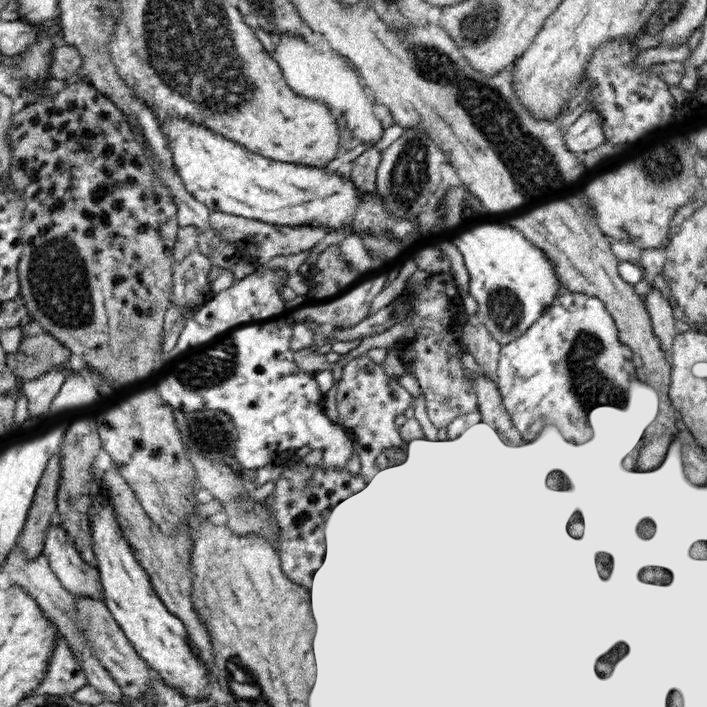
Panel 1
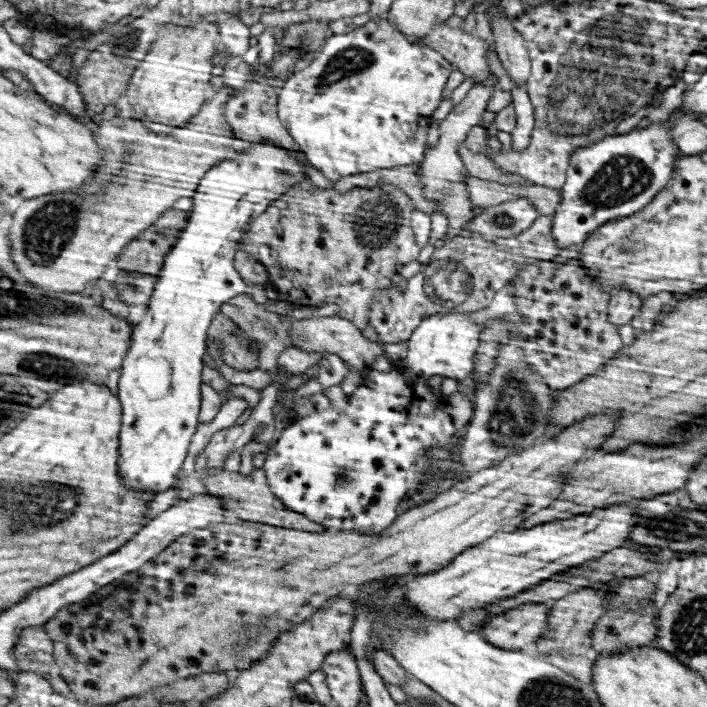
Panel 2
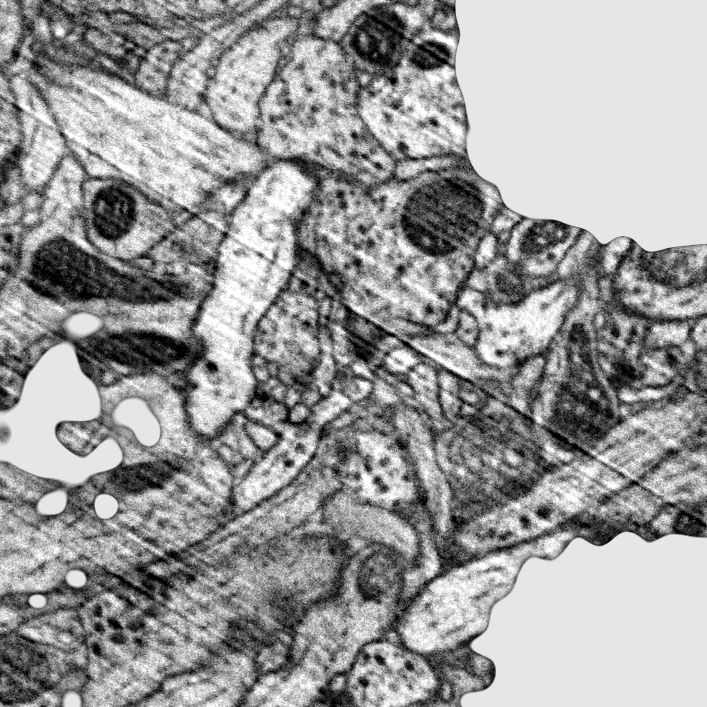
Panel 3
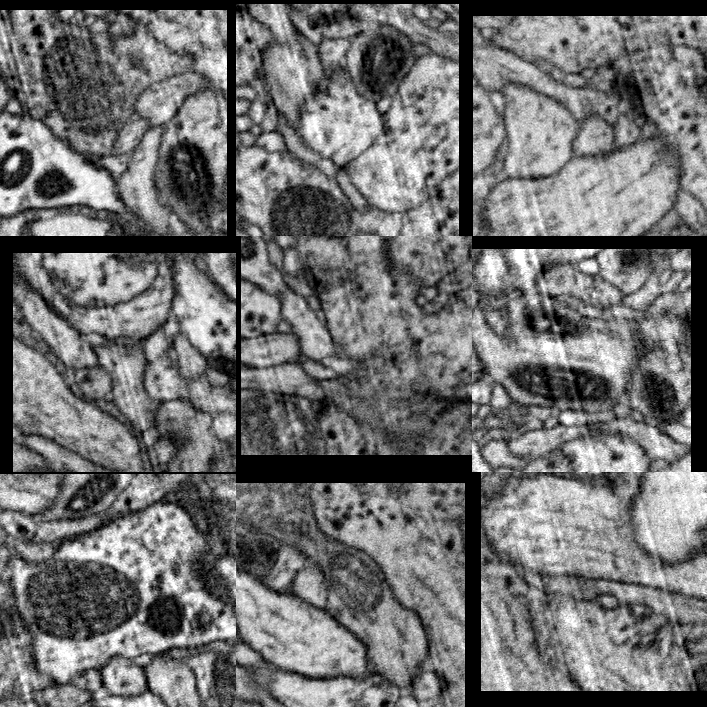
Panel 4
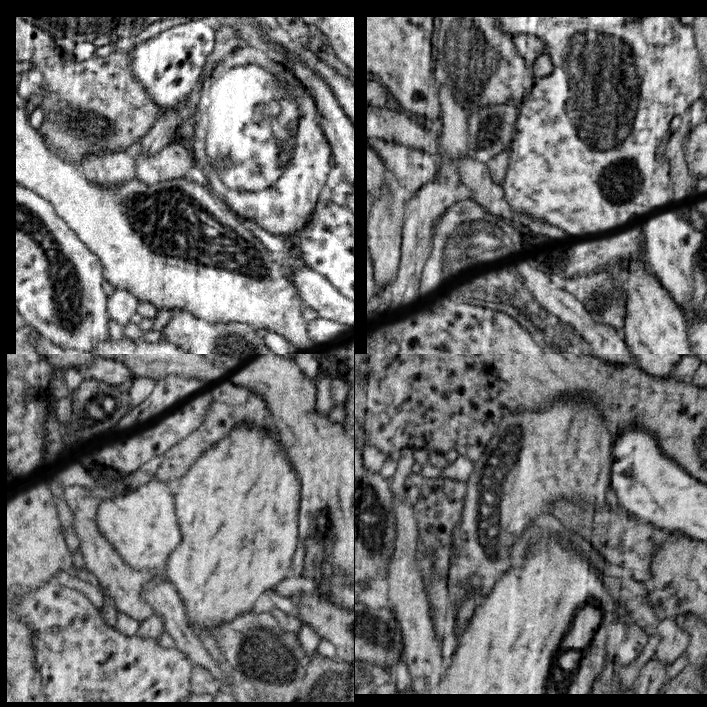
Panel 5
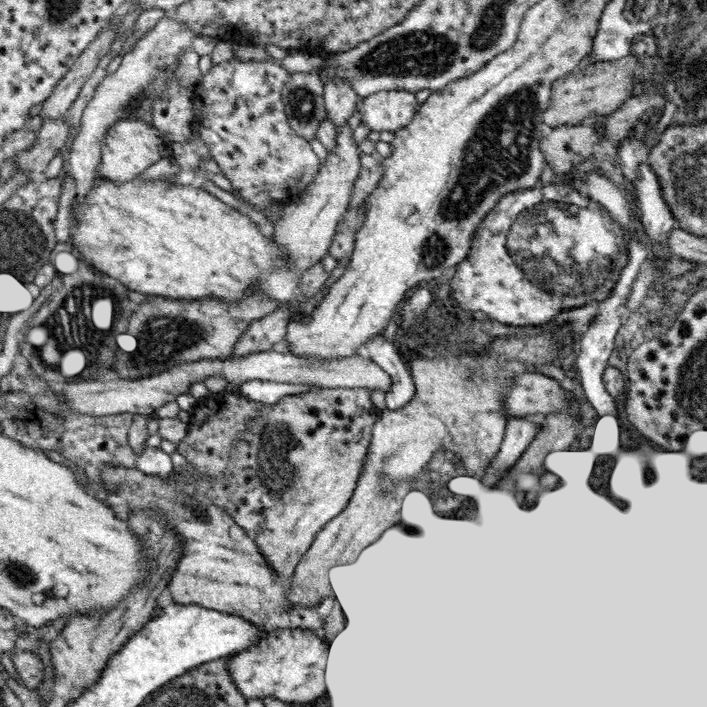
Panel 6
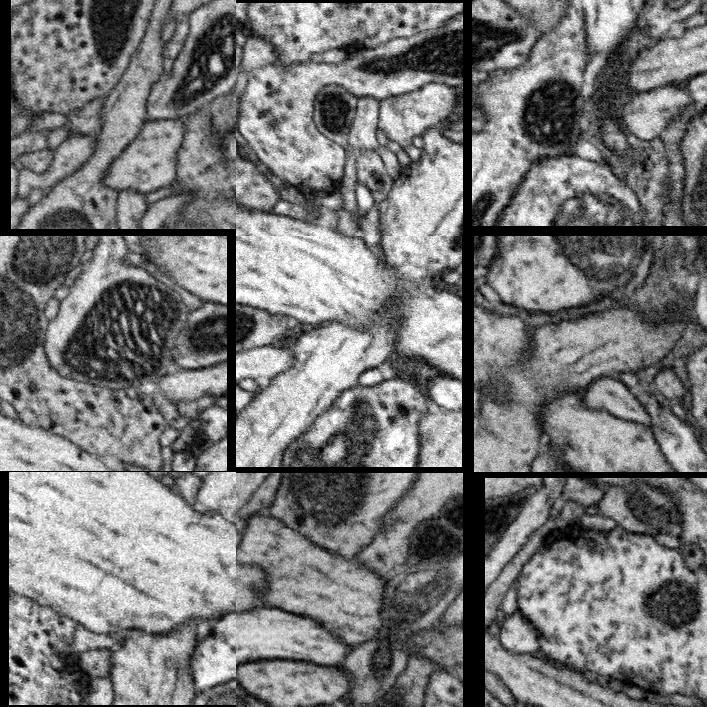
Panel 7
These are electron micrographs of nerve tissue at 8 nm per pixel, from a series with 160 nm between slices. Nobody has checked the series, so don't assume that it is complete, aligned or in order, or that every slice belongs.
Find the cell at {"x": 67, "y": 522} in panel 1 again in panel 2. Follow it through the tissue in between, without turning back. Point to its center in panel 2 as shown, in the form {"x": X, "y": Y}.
{"x": 613, "y": 566}

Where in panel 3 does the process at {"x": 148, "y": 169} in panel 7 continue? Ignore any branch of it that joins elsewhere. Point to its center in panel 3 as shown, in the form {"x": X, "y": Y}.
{"x": 244, "y": 74}

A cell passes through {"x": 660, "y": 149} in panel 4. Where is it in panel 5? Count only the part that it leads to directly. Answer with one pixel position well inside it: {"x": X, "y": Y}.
{"x": 240, "y": 516}

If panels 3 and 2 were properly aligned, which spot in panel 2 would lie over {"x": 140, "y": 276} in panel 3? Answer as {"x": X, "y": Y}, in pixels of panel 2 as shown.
{"x": 82, "y": 299}

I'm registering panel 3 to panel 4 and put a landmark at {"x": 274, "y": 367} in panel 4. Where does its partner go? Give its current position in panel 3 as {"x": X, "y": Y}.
{"x": 490, "y": 381}

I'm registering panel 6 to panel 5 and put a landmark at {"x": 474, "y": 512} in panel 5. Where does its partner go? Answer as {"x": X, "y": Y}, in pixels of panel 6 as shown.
{"x": 121, "y": 469}

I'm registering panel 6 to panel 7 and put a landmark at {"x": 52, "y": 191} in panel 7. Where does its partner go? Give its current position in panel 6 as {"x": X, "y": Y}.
{"x": 3, "y": 198}

